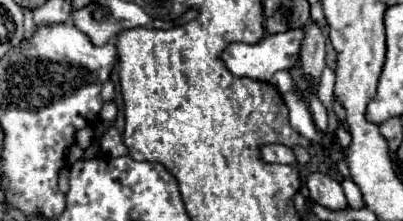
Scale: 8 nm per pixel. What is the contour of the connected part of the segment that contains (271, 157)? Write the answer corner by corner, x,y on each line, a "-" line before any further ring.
265,144
265,148
261,148
261,160
267,164
295,164
291,148
283,144

